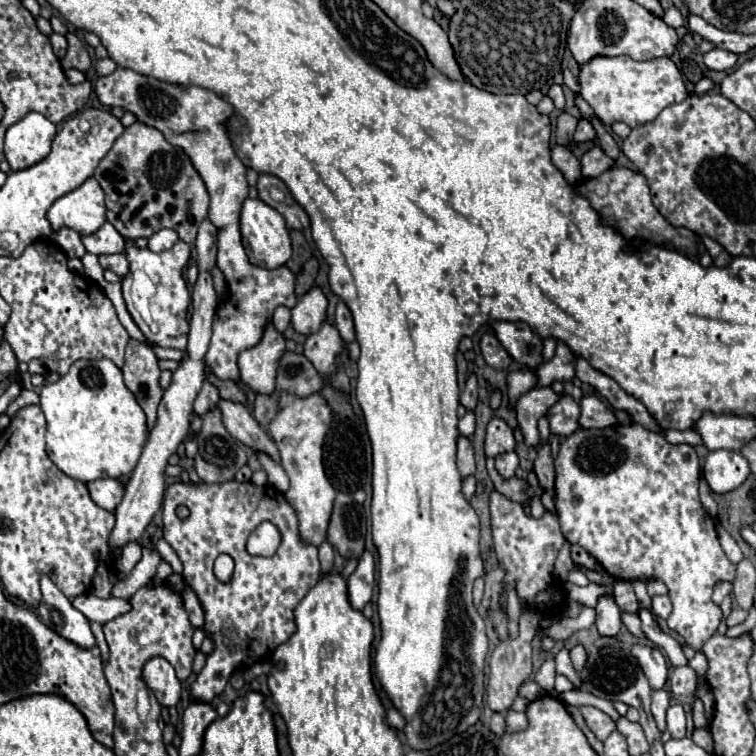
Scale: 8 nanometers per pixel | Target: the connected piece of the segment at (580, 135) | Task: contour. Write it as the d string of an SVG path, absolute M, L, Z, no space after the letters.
M581 119L579 125L577 125L577 131L575 131L575 143L583 143L583 141L593 141L597 137L593 125L589 119Z

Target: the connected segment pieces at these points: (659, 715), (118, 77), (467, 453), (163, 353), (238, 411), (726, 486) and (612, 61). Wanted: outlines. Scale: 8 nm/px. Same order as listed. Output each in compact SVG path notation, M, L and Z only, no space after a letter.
M665 689L653 691L653 697L651 697L651 715L653 715L653 719L655 719L655 723L657 723L657 727L661 731L667 729L665 727L665 711L667 711L669 705L671 705L671 697L669 697L669 693Z
M117 67L111 75L99 77L95 85L99 101L107 107L123 107L131 111L141 123L159 129L165 139L181 147L193 161L197 173L207 185L211 195L209 221L217 227L217 267L223 271L227 281L227 297L219 303L213 319L213 337L205 357L211 373L221 381L237 381L239 365L237 357L241 351L255 347L265 327L273 319L273 311L279 305L289 309L295 307L295 275L289 267L261 269L249 263L249 257L241 243L239 231L239 213L241 205L248 198L249 185L245 179L245 165L235 155L225 121L233 115L233 107L227 101L217 97L213 91L201 87L179 87L157 81L135 73L133 69Z
M467 437L457 439L457 469L459 469L461 477L475 473L475 453L473 453L473 445Z
M147 343L147 345L153 349L153 353L155 353L159 359L175 359L175 361L181 359L181 351L177 351L177 349L163 349L163 347L151 345L151 343Z
M219 399L217 409L221 411L223 425L237 441L245 443L253 451L263 451L263 453L271 455L275 461L279 461L277 447L275 447L273 439L267 435L267 431L261 429L261 425L253 419L253 415L249 413L249 409L243 403Z
M711 451L703 463L705 479L713 493L729 493L749 477L749 463L741 453Z
M625 55L597 57L581 67L579 87L579 95L589 103L589 107L605 125L623 121L633 129L653 121L665 107L681 103L689 95L681 73L677 71L677 65L669 57L651 61L633 61Z

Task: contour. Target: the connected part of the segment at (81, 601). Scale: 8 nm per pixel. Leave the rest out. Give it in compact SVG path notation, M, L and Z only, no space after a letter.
M93 593L81 595L73 601L73 607L77 607L89 621L97 621L101 625L105 625L107 621L125 615L127 611L131 611L131 601L127 599L99 599Z

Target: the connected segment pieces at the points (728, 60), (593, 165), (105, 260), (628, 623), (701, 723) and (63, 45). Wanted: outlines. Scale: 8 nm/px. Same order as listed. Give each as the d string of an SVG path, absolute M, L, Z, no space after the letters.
M711 49L709 53L705 53L705 65L715 71L731 69L737 63L737 59L739 59L737 53L731 53L725 49Z
M595 145L593 149L589 149L583 157L581 157L581 167L583 167L583 177L597 177L603 171L611 169L615 165L615 161L611 157L607 157L599 145Z
M117 253L117 255L101 255L99 257L99 263L101 263L103 269L115 271L121 279L129 275L129 263L127 263L127 259L125 259L123 253Z
M621 613L621 621L625 623L625 627L637 635L637 637L643 637L643 631L641 631L641 621L639 621L639 615L635 613Z
M695 699L695 705L693 705L693 723L695 723L697 729L705 729L707 727L705 709L703 709L703 703L699 699Z
M51 33L49 39L51 39L51 45L53 45L55 55L57 55L59 59L63 59L63 57L65 57L65 51L67 51L67 41L65 41L65 37L63 37L63 35L57 35L57 33Z

